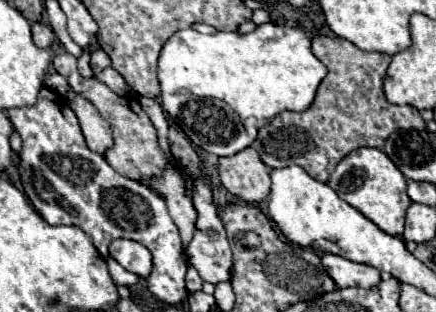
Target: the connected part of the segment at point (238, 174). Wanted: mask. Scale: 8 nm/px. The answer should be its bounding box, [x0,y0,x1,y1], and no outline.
[219,148,271,204]

